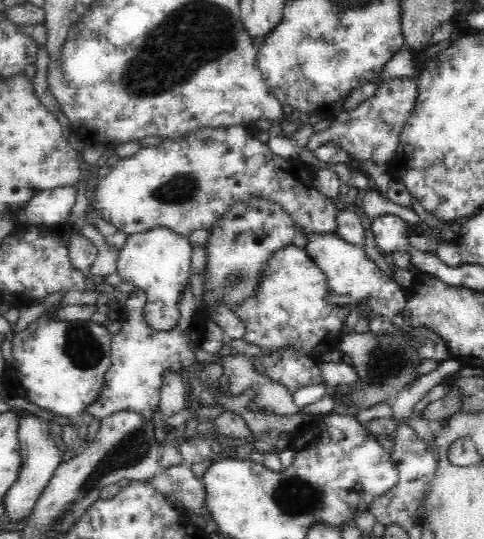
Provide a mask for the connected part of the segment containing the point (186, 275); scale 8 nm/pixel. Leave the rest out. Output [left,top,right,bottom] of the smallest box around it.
[115,228,192,332]

